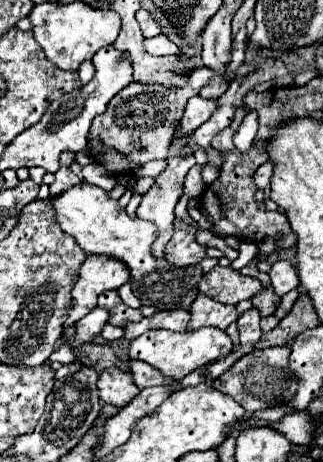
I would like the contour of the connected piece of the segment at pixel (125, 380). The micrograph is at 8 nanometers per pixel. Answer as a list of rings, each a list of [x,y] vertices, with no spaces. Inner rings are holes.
[[[119,367],[105,369],[99,375],[97,387],[99,387],[99,397],[105,403],[117,405],[117,407],[127,405],[127,401],[131,401],[139,393],[139,389],[133,383],[133,375]]]

